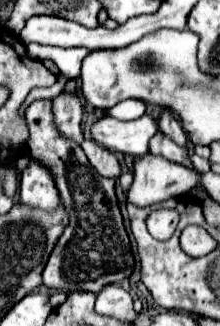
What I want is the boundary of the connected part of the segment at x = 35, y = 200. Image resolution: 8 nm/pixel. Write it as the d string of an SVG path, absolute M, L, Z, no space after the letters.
M31 160L29 168L21 174L19 204L41 210L55 210L59 206L59 192L51 172L35 160Z

